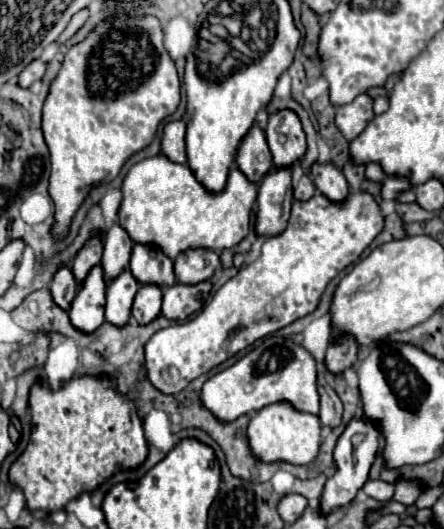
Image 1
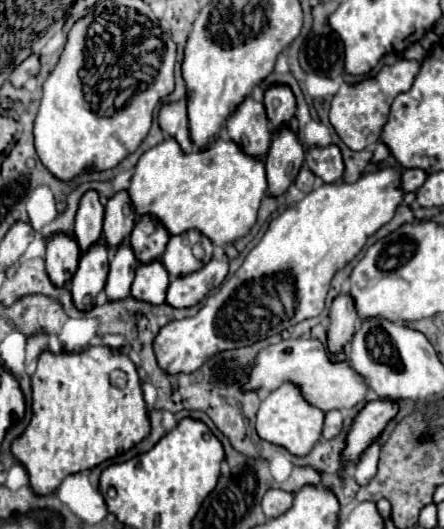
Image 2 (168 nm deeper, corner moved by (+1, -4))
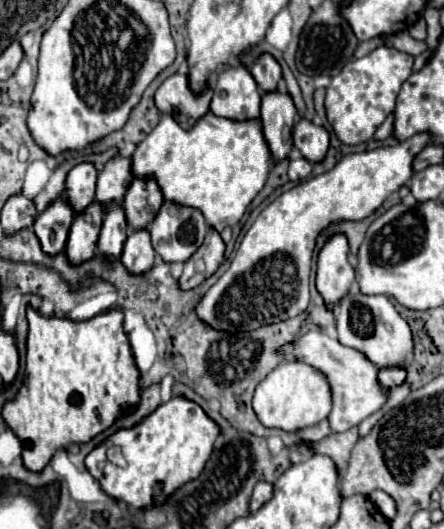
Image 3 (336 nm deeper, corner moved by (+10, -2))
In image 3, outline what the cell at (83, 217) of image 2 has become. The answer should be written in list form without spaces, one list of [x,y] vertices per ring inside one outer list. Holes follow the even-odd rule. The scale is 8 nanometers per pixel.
[[[92,162],[76,164],[66,178],[66,196],[74,212],[82,212],[90,202],[94,202],[96,190],[96,166]]]

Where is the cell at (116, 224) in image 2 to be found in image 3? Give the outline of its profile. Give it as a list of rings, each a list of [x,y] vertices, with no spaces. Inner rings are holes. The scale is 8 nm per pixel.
[[[114,156],[98,174],[96,200],[108,206],[112,200],[122,200],[132,182],[132,158]]]

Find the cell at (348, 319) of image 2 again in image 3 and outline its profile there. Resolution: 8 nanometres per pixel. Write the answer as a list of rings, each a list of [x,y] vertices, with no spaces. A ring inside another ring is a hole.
[[[338,232],[330,236],[316,262],[316,288],[328,304],[336,304],[354,282],[354,268],[348,262],[348,240],[346,234]]]

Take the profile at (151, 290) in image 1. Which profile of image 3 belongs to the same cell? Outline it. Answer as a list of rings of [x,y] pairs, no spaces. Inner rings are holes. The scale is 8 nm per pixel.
[[[146,228],[132,230],[122,248],[122,256],[120,256],[122,264],[132,274],[142,274],[154,266],[154,258],[156,252],[150,244],[150,232]]]

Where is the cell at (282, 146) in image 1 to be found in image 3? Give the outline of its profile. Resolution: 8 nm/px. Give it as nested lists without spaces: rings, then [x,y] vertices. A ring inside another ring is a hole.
[[[260,54],[256,58],[256,62],[254,62],[254,66],[250,68],[250,72],[256,78],[256,82],[258,82],[262,92],[276,90],[278,88],[278,80],[282,78],[280,64],[270,54]]]

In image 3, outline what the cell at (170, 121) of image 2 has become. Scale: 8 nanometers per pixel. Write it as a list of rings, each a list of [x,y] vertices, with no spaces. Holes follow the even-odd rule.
[[[186,74],[168,76],[156,90],[156,106],[162,114],[172,114],[182,128],[190,128],[198,118],[210,110],[212,86],[208,84],[200,94],[194,94]]]

